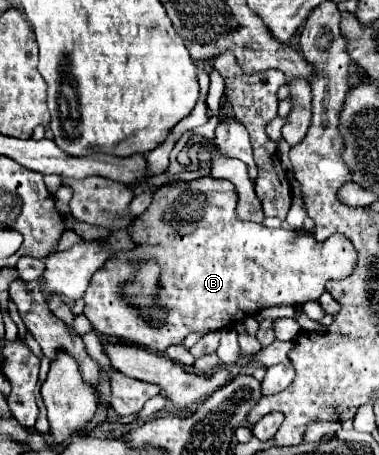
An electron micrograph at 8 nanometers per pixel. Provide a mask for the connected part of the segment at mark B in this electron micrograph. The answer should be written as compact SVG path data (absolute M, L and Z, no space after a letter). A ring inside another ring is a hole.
M204 177L204 179L198 179L198 181L190 181L190 183L170 183L170 185L164 185L160 187L156 193L154 193L154 201L152 205L146 209L146 213L140 215L140 223L136 223L136 227L132 227L132 237L140 243L134 251L122 251L116 255L116 259L110 259L106 263L104 269L96 271L96 275L92 277L92 283L86 291L86 307L84 307L84 315L88 317L88 321L92 323L94 331L102 333L102 335L112 335L112 337L120 337L120 339L130 339L130 341L136 341L140 345L146 345L148 349L152 351L158 351L158 353L164 353L170 345L176 345L176 343L182 343L186 339L188 333L208 333L208 331L220 331L232 323L240 323L244 321L248 315L254 315L256 311L260 309L266 309L266 307L272 307L272 305L302 305L306 301L316 301L322 293L324 293L324 283L330 281L330 279L344 279L348 277L348 273L352 271L354 263L356 263L356 251L352 247L352 243L348 243L348 239L344 239L344 235L332 235L328 241L324 243L318 243L316 239L312 239L312 233L304 233L304 231L288 231L288 229L268 229L264 225L256 225L252 221L242 221L238 219L236 215L236 203L238 203L238 193L234 189L234 185L226 179L214 179L214 177ZM144 259L158 259L160 267L162 267L162 287L160 287L160 299L164 299L164 303L168 305L168 319L166 319L166 325L160 327L160 329L154 329L148 325L146 319L142 319L140 311L136 311L134 307L128 307L128 303L124 303L124 297L120 295L124 283L136 273L138 265L136 261L144 261Z

